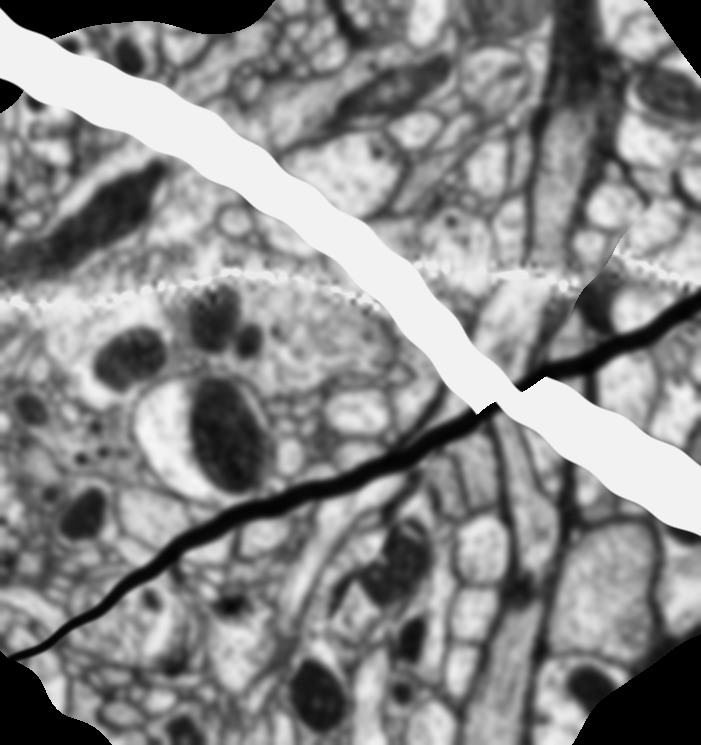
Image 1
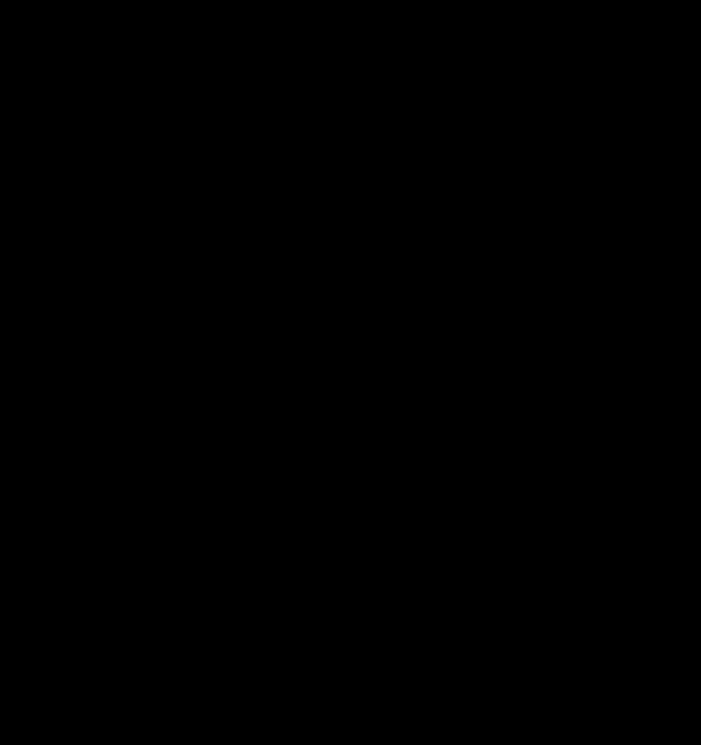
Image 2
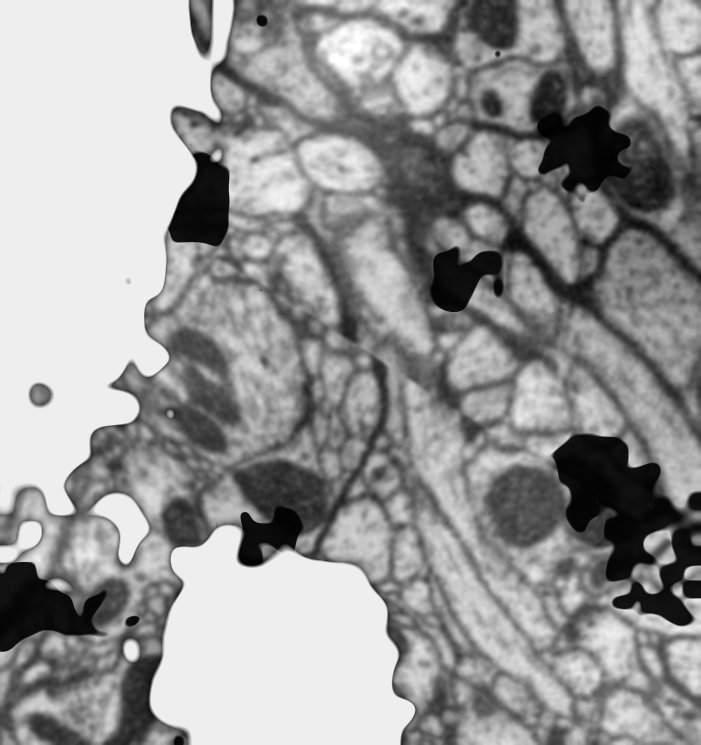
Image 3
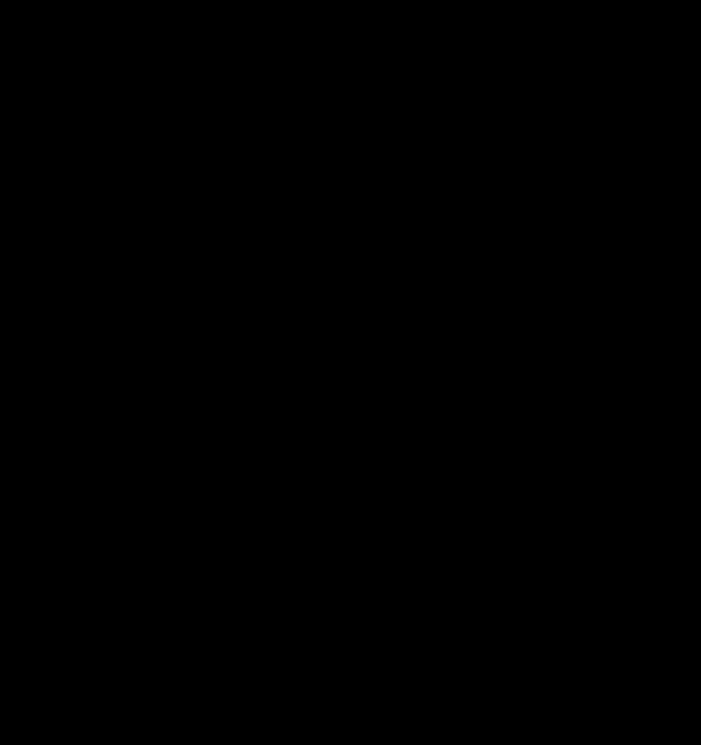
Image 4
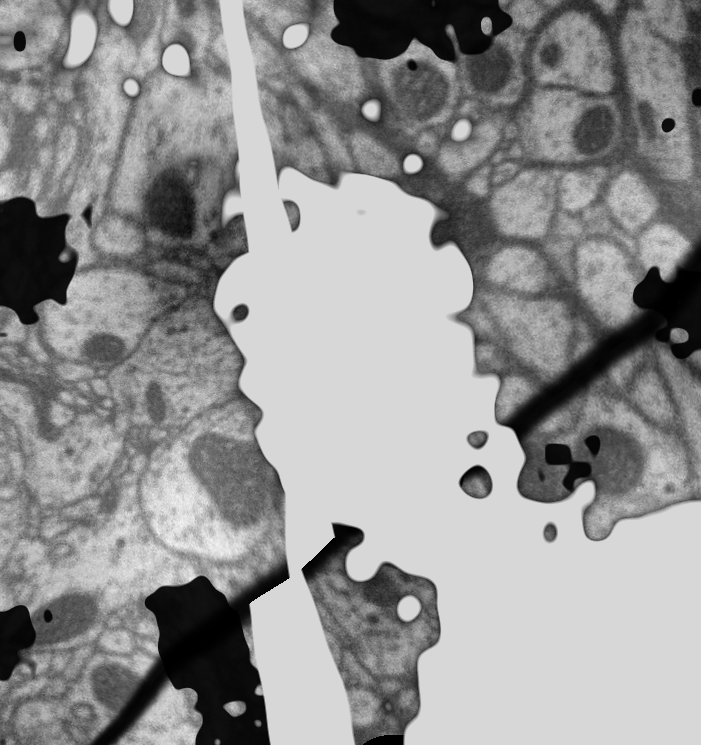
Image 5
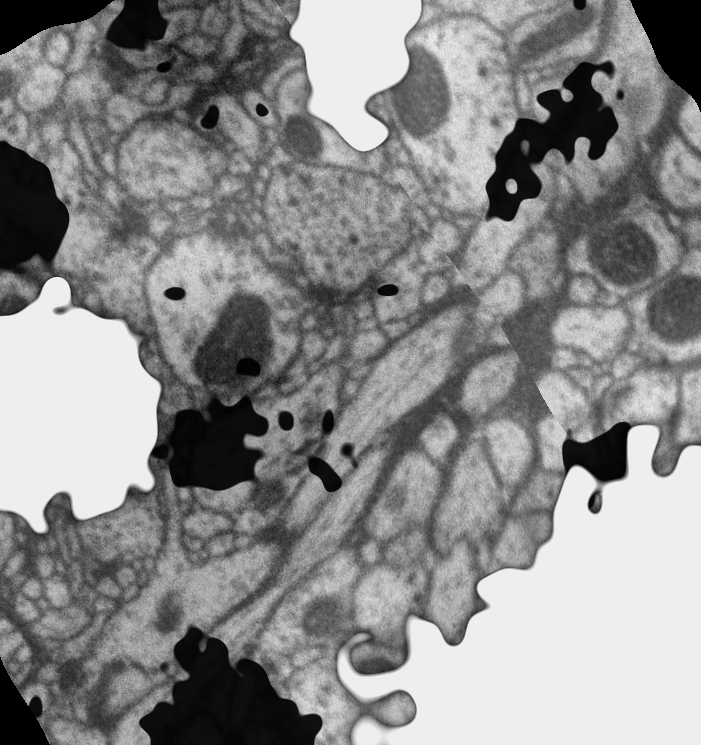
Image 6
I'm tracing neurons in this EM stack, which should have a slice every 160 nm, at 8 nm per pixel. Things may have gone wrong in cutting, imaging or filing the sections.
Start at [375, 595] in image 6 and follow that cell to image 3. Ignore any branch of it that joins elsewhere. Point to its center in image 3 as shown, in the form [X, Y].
[538, 401]

